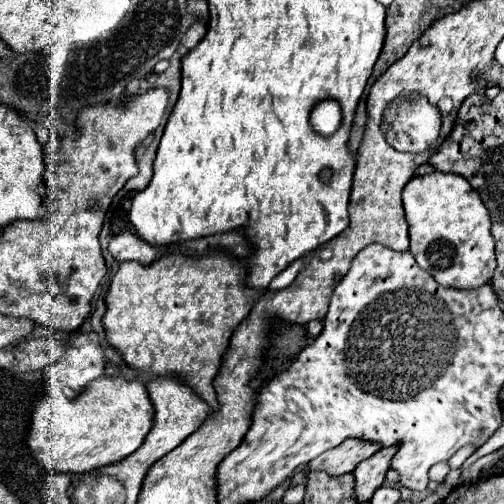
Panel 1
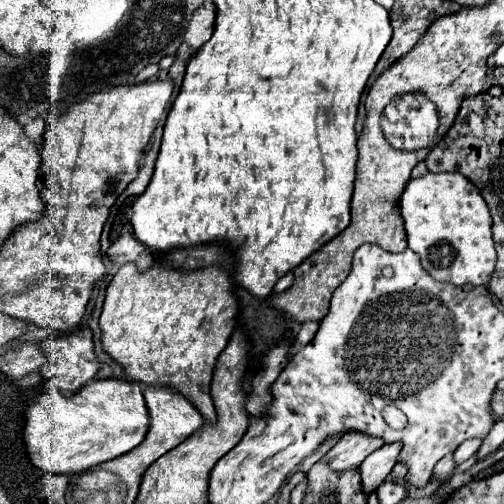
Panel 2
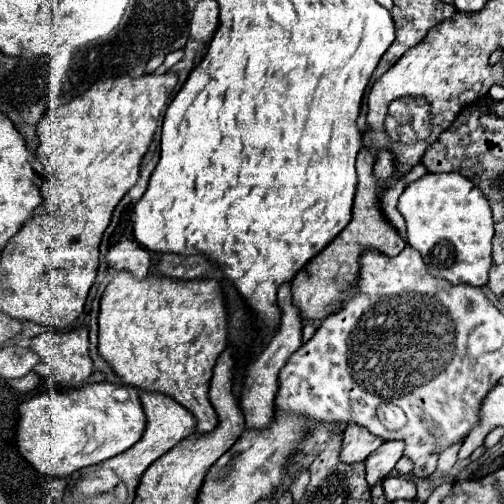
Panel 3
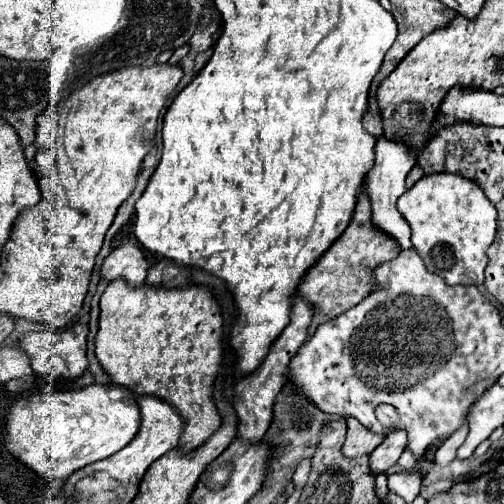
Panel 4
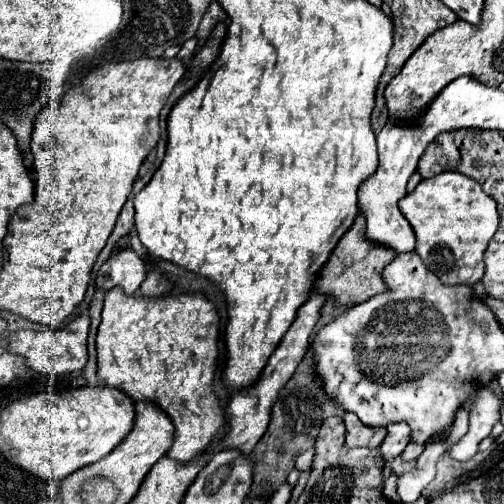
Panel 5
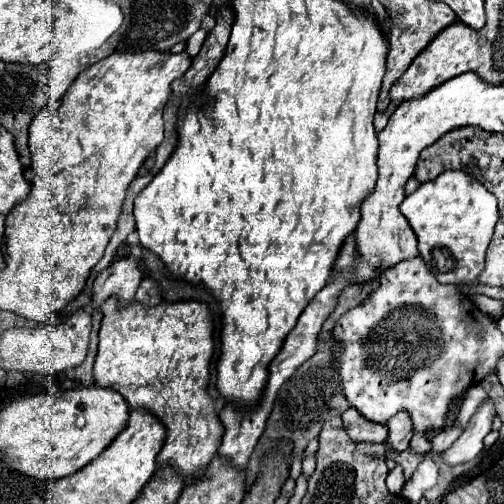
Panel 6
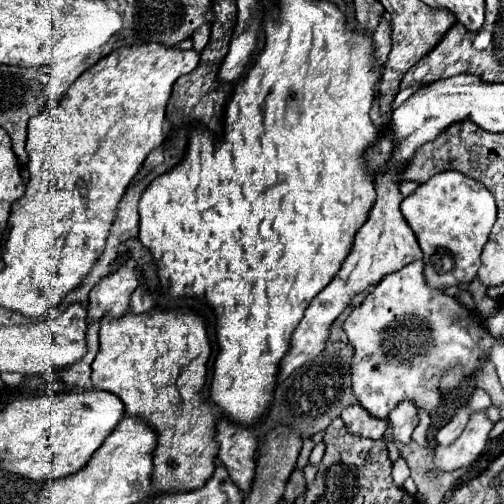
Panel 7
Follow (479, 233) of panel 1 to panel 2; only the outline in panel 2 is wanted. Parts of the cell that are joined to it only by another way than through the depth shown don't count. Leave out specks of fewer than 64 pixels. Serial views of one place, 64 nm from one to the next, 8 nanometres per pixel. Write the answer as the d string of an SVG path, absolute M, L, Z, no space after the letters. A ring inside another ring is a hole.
M432 174L410 180L400 196L408 248L420 254L424 270L454 286L486 286L496 264L492 216L480 190L462 174Z

